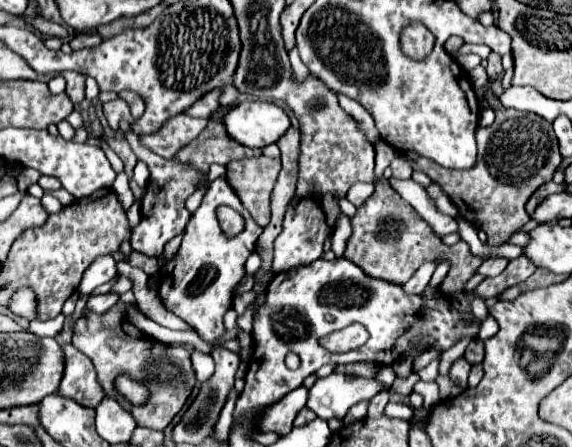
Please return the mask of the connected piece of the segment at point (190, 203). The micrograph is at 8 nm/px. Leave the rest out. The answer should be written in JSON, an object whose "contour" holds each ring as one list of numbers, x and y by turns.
{"contour":[[207,182,202,188,197,189,191,196,189,196,185,201,185,207,191,212,194,213,198,206,202,202,202,198,208,189,209,183]]}

